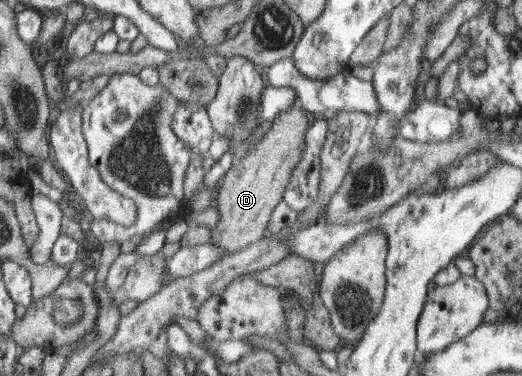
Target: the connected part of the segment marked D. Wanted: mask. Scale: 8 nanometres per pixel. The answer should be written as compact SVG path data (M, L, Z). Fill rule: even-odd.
M292 104L288 111L278 115L273 121L272 130L268 131L256 143L256 147L246 157L242 157L242 159L234 163L233 167L225 173L225 178L216 189L217 197L214 200L213 208L217 209L221 216L218 225L211 230L210 242L223 247L222 251L224 253L233 254L238 250L243 250L246 246L267 235L273 211L278 203L284 199L285 189L289 186L289 180L291 179L290 176L294 174L294 170L302 160L306 131L308 131L308 117L304 113L304 108Z

